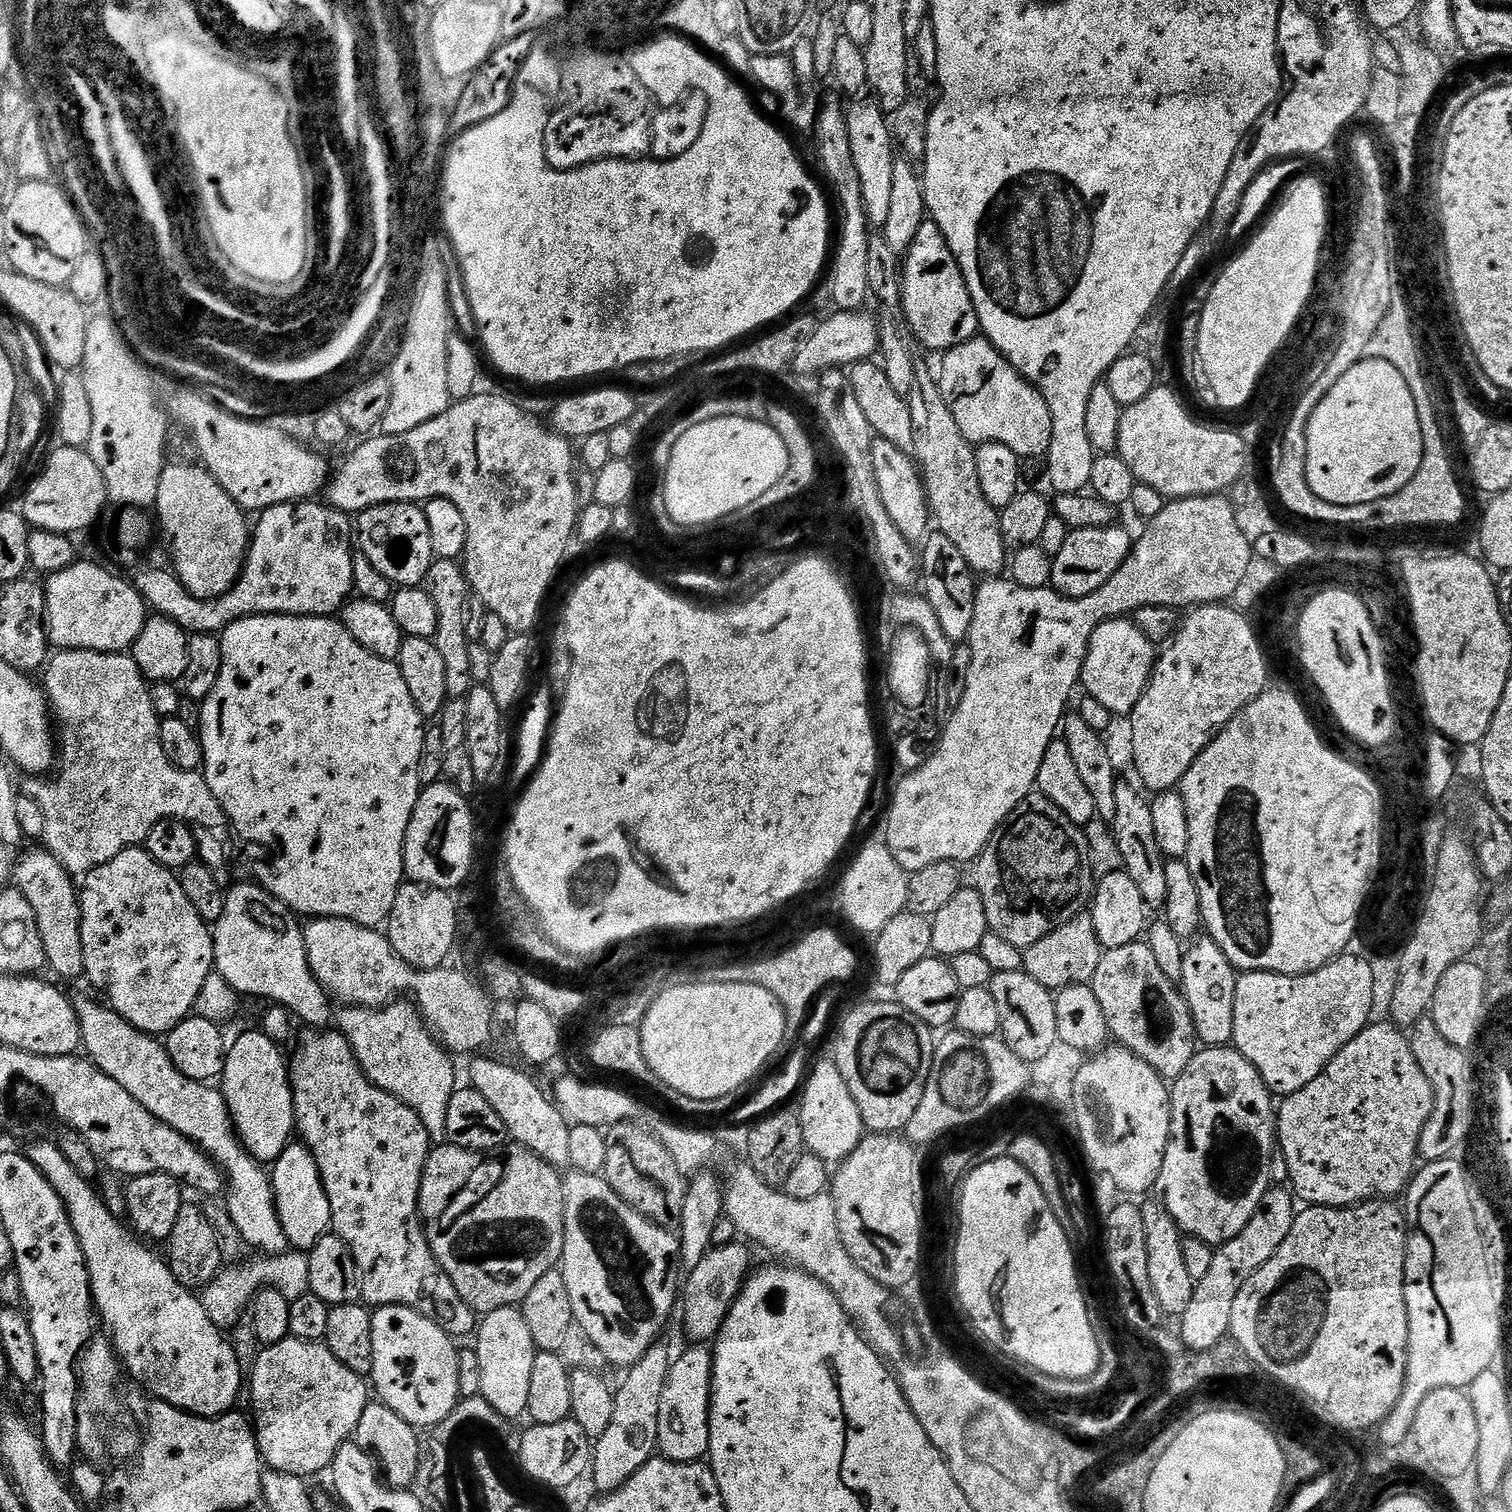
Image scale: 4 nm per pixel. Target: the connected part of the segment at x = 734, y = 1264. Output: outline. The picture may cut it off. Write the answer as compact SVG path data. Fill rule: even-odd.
M744 1242L727 1244L721 1248L712 1248L698 1263L696 1269L687 1273L682 1284L682 1312L684 1308L684 1332L691 1343L704 1346L715 1341L716 1335L724 1325L729 1310L734 1306L745 1280L753 1271L749 1245Z

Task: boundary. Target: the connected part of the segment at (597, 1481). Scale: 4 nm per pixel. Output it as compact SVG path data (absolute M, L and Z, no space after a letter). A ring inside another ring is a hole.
M658 1340L652 1344L642 1359L627 1369L620 1388L615 1389L613 1417L606 1433L595 1441L590 1461L592 1480L599 1493L616 1492L655 1455L659 1399L672 1361L672 1353L663 1343Z

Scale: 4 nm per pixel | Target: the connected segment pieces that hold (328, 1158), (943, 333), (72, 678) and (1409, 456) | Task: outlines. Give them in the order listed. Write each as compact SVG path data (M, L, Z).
M324 1030L308 1035L312 1036L306 1037L297 1046L288 1064L294 1128L304 1147L312 1153L320 1171L321 1186L330 1202L331 1235L348 1247L356 1263L360 1300L373 1309L395 1304L406 1306L430 1318L450 1337L471 1337L478 1327L477 1313L462 1302L458 1290L454 1290L454 1282L450 1282L448 1275L440 1268L428 1241L422 1235L422 1224L418 1219L420 1183L430 1151L426 1126L413 1108L368 1081L352 1055L348 1039L341 1036L339 1031Z
M931 218L925 219L919 227L914 242L902 257L902 275L899 279L903 319L908 319L908 328L922 347L929 348L935 354L943 354L977 335L980 323L966 278L942 230Z
M60 650L55 655L56 657L53 655L47 661L46 667L43 669L42 687L51 715L54 717L55 727L58 729L58 767L47 778L40 778L32 782L27 795L35 800L36 805L42 810L42 818L44 819L42 840L43 843L48 843L45 844L47 851L51 852L53 858L67 870L68 875L73 878L83 878L128 848L143 845L150 830L154 830L154 826L158 826L158 822L163 820L183 820L185 824L195 826L197 829L225 827L224 812L220 808L220 803L214 798L214 794L210 794L203 775L199 771L183 772L178 770L162 754L160 746L161 717L156 715L153 693L148 693L149 681L145 680L144 675L138 670L138 664L134 662L134 658L123 652L66 652Z
M1360 358L1347 367L1310 415L1302 445L1310 491L1322 502L1343 508L1398 494L1418 474L1424 457L1419 416L1407 377L1382 360Z

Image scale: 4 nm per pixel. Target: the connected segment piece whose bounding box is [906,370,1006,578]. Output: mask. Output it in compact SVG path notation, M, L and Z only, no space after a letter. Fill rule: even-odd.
M928 370L917 371L911 390L906 395L906 401L912 418L913 459L923 478L929 511L935 525L937 522L939 526L939 533L950 539L973 575L982 578L1001 575L1003 568L1004 571L1006 568L1006 545L1000 530L999 511L989 506L981 487L978 486L975 451L961 435L953 415L941 398L939 383L933 371L932 374Z

